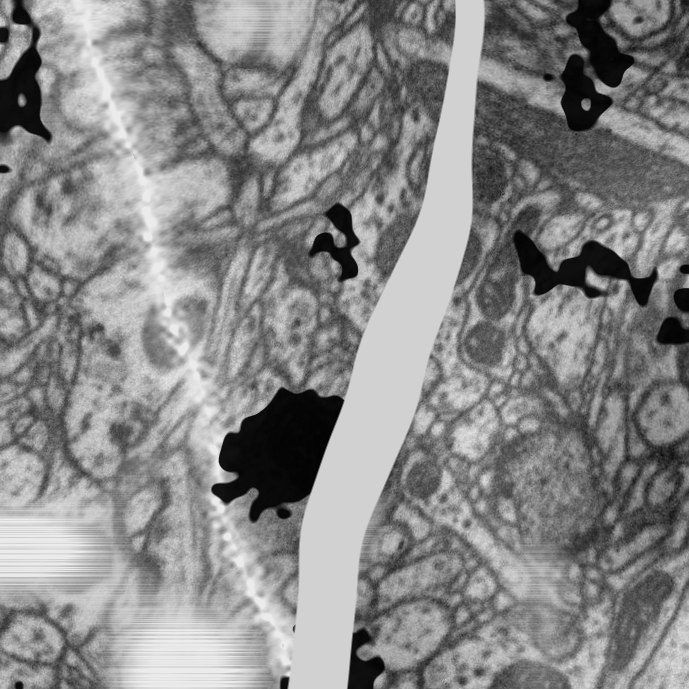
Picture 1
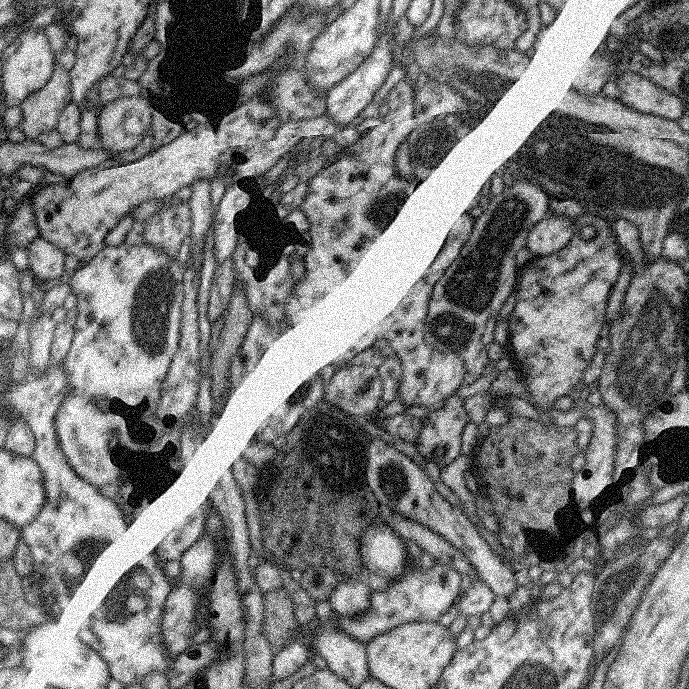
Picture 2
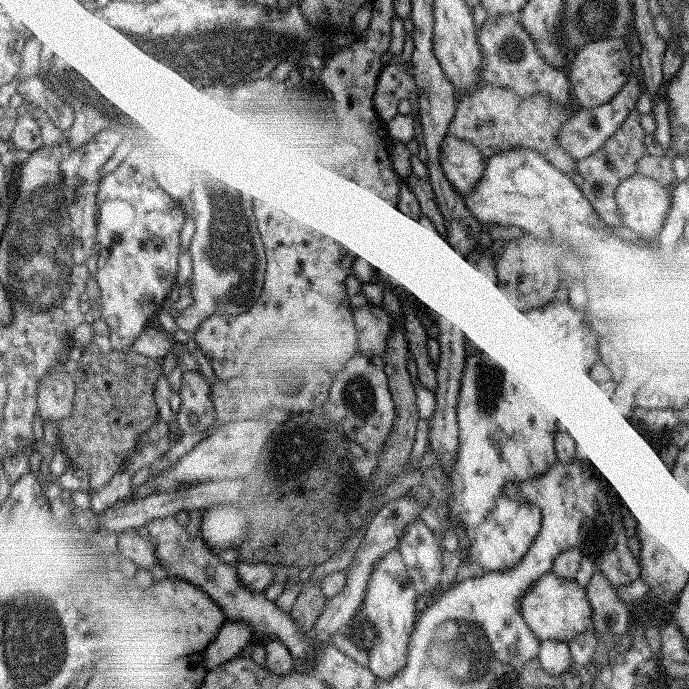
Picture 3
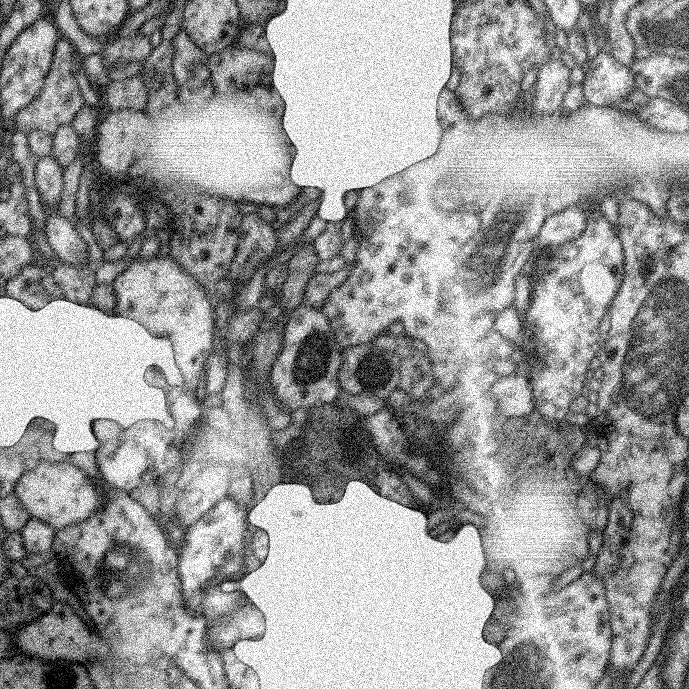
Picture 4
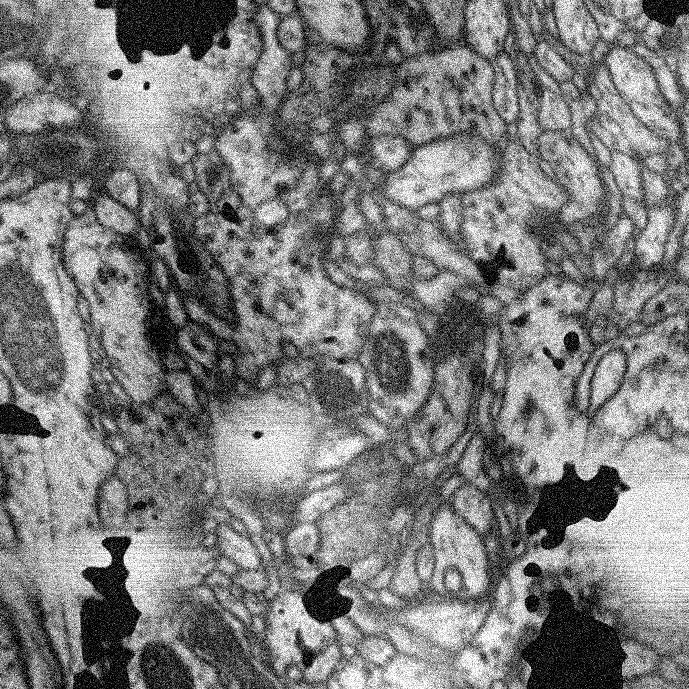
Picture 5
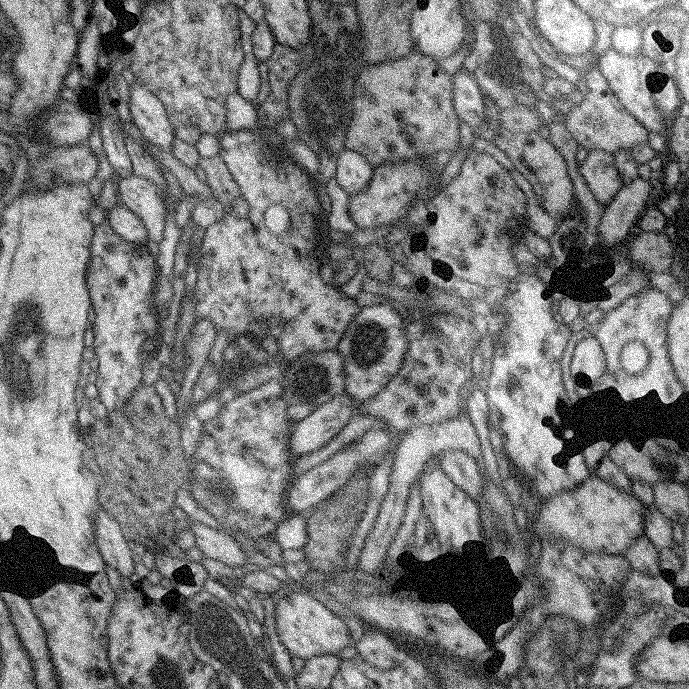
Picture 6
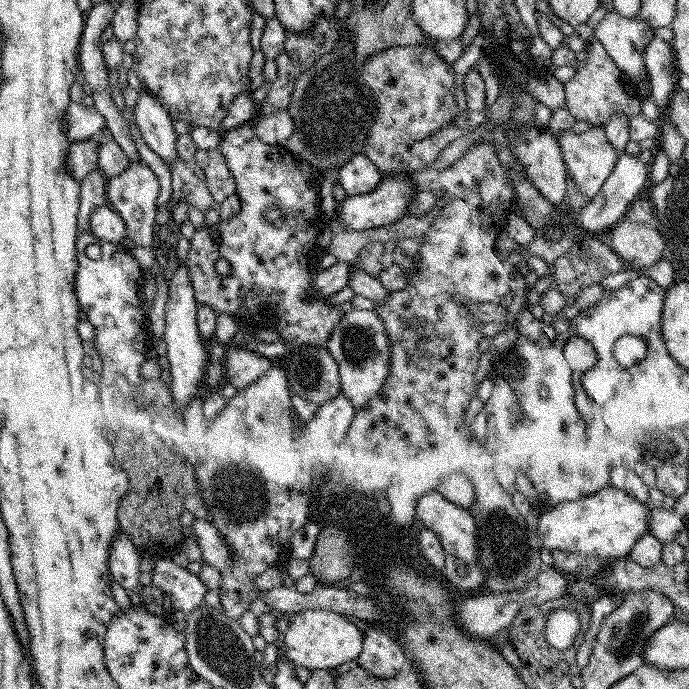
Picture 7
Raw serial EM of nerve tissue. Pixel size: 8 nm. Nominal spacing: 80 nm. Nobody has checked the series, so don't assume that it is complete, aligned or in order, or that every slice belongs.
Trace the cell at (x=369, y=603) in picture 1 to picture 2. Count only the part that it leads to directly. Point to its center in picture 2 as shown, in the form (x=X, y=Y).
(x=352, y=597)

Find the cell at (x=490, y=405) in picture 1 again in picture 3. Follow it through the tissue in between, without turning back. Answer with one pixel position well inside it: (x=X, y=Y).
(x=196, y=392)

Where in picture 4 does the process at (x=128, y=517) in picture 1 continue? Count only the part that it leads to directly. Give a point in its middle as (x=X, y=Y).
(x=209, y=487)

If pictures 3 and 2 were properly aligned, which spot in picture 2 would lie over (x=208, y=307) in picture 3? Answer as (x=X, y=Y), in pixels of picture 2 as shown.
(x=468, y=343)

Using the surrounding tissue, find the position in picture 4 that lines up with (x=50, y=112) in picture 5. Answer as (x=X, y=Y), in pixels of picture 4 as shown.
(x=641, y=115)

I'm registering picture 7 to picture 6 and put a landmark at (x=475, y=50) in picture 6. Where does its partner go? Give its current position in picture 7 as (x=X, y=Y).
(x=485, y=32)

